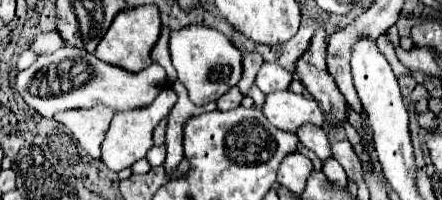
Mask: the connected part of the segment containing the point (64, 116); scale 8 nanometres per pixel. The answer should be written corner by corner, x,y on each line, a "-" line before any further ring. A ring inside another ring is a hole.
90,107
90,109
70,109
58,113
54,119
68,127
78,139
80,147
94,159
100,157
100,145
106,137
114,111
108,107

